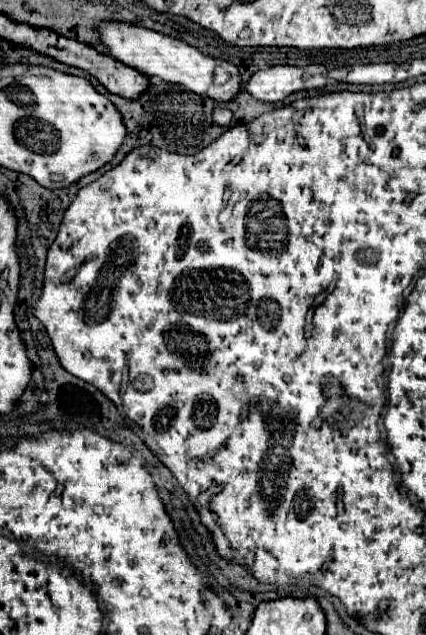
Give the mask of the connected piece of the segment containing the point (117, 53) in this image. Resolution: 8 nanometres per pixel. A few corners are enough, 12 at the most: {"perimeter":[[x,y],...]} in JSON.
{"perimeter":[[103,23],[111,57],[147,77],[229,103],[241,91],[217,67],[181,39],[129,25]]}

